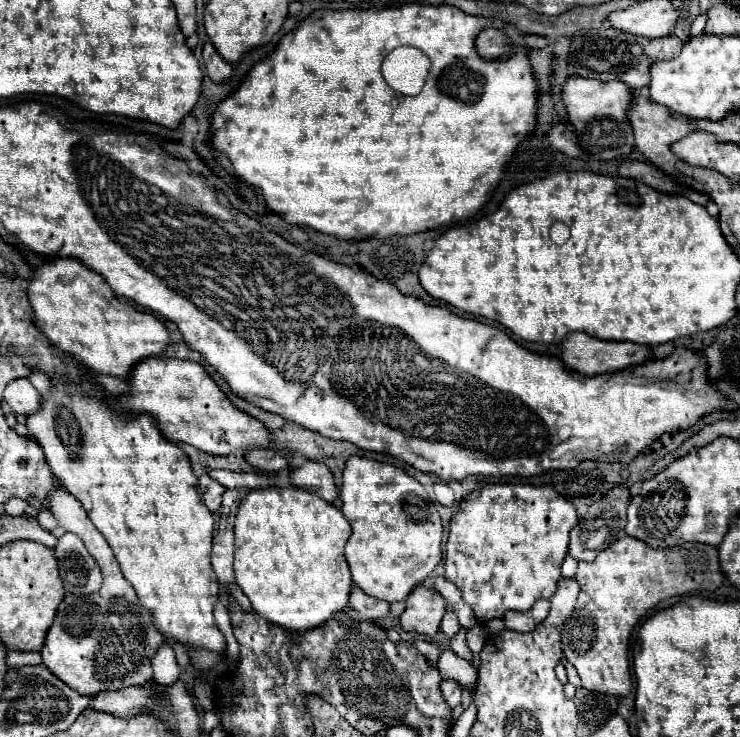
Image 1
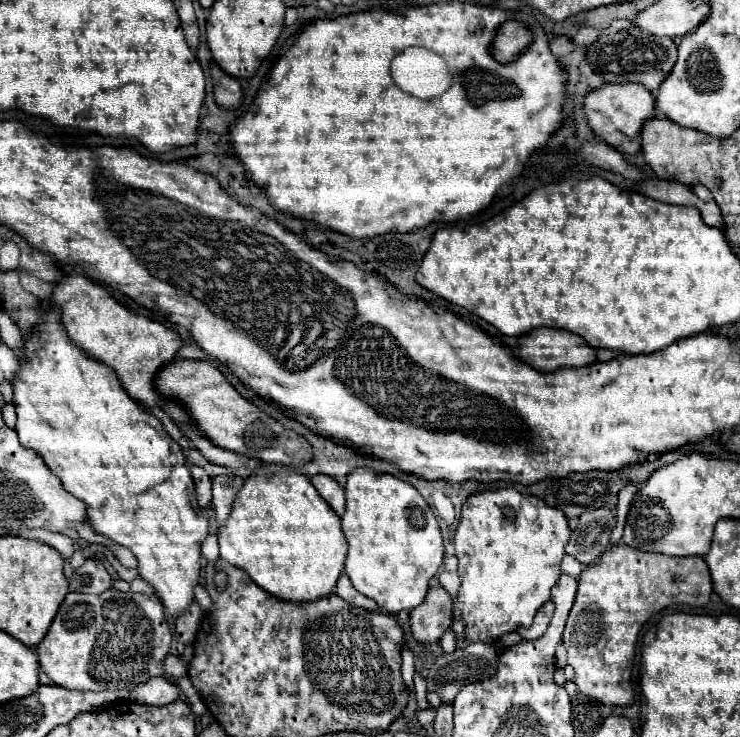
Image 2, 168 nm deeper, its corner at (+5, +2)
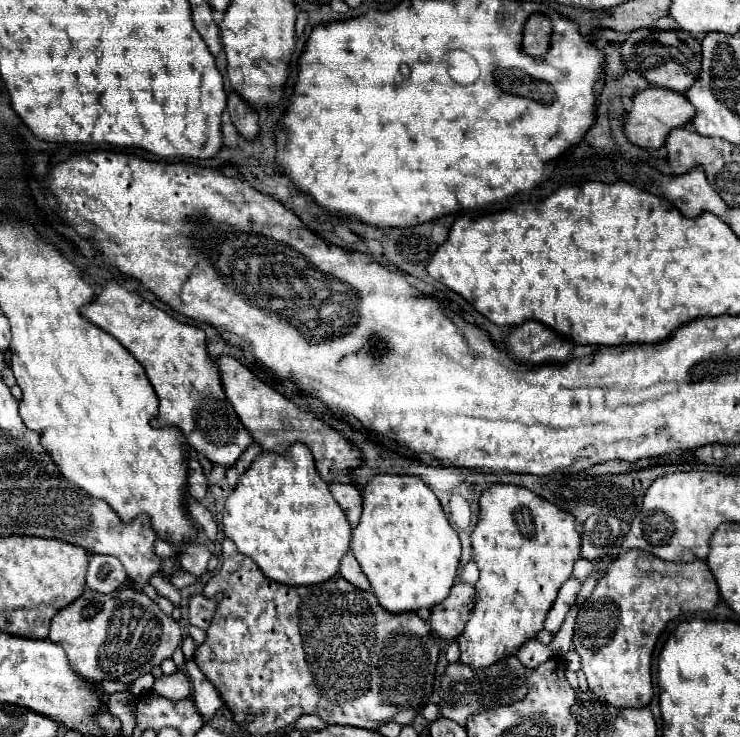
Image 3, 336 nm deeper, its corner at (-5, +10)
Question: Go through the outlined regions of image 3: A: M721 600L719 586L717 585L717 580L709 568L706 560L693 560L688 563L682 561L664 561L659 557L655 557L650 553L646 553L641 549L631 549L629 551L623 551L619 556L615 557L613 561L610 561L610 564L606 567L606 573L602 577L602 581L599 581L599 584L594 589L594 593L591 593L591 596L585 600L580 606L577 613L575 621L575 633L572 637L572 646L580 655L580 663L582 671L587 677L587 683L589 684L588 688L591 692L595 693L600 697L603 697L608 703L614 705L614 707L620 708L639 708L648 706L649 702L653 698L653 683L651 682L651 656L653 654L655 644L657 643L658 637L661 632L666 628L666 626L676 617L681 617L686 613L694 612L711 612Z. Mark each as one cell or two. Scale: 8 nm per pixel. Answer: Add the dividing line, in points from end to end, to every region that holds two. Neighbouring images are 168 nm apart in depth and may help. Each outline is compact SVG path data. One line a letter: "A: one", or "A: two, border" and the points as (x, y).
A: one

